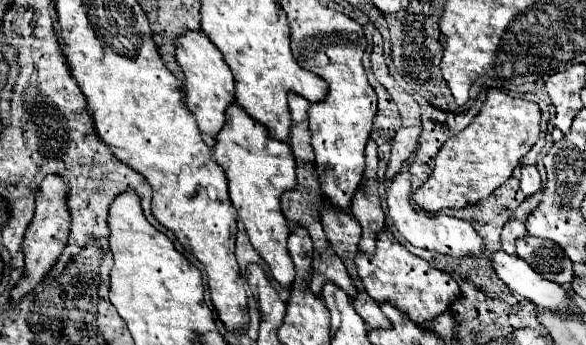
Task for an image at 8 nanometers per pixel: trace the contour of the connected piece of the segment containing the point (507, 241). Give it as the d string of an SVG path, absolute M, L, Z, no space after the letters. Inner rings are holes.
M509 221L505 223L503 227L503 233L501 233L501 245L503 245L503 251L509 253L509 255L515 255L515 241L525 235L525 225L519 223L519 221Z

